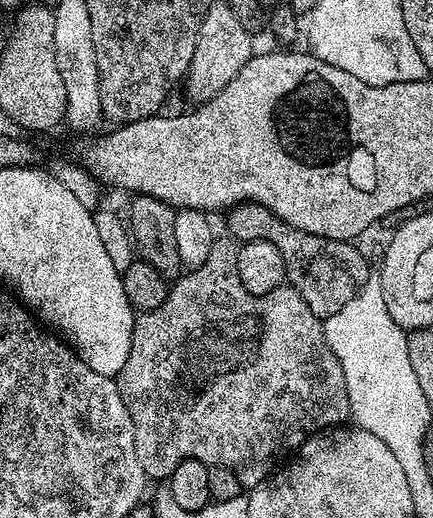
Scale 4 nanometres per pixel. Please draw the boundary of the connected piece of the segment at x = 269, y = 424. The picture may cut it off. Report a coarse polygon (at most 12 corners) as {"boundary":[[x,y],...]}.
{"boundary":[[214,237],[115,381],[145,477],[264,482],[351,418],[322,319]]}

